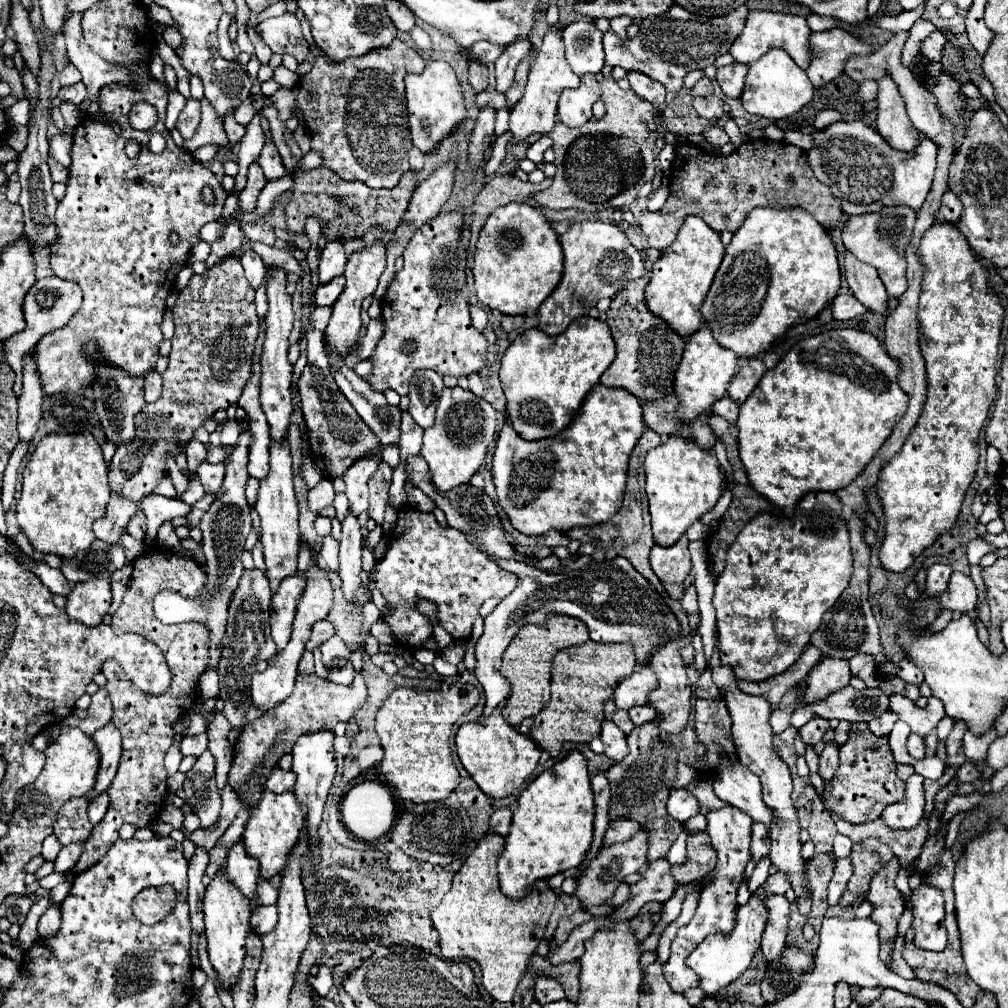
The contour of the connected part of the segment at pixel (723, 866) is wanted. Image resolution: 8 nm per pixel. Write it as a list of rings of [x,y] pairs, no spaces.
[[[725,806],[719,810],[711,810],[707,816],[707,834],[711,838],[713,848],[717,850],[717,866],[713,870],[713,882],[705,884],[701,890],[701,898],[699,898],[699,906],[695,910],[695,916],[691,918],[689,924],[681,926],[677,930],[677,936],[671,942],[671,956],[669,960],[663,964],[663,972],[665,972],[665,980],[669,982],[669,986],[675,992],[685,992],[691,986],[697,986],[697,976],[695,972],[685,964],[685,956],[707,936],[707,934],[715,934],[715,932],[731,932],[733,924],[735,924],[735,894],[739,888],[739,882],[743,880],[743,872],[747,866],[747,860],[751,856],[749,846],[751,846],[751,826],[753,820],[733,808],[733,806]]]

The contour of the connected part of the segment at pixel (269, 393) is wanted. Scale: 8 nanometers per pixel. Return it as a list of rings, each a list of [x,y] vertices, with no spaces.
[[[275,268],[269,286],[267,286],[267,296],[269,296],[269,312],[267,312],[267,338],[265,338],[265,346],[263,346],[263,358],[261,358],[261,366],[263,366],[263,374],[261,374],[261,408],[267,416],[269,428],[271,428],[271,436],[273,438],[281,438],[287,434],[287,426],[289,426],[289,416],[293,412],[291,406],[291,370],[293,366],[287,360],[287,348],[289,348],[289,334],[293,328],[293,310],[291,310],[291,296],[285,292],[285,272],[281,268]]]

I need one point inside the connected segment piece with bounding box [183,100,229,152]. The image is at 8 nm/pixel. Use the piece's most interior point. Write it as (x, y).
(211, 131)

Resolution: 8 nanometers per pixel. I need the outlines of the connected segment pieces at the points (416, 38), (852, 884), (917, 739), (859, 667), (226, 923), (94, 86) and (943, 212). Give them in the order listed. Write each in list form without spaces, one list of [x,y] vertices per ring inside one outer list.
[[[414,26],[410,30],[411,38],[415,42],[415,46],[421,50],[429,50],[432,48],[432,42],[427,33],[418,26]]]
[[[853,844],[853,852],[851,852],[851,862],[853,862],[853,876],[847,884],[847,890],[841,898],[841,906],[851,904],[859,894],[865,894],[869,888],[869,880],[875,872],[879,872],[881,864],[879,864],[879,856],[865,848],[863,844]]]
[[[911,734],[909,736],[909,754],[915,756],[915,758],[925,758],[925,740],[919,736],[919,734]]]
[[[856,654],[849,660],[849,667],[851,674],[863,678],[869,688],[877,688],[879,686],[879,678],[873,678],[875,670],[877,670],[873,656],[869,656],[869,654]]]
[[[221,868],[215,878],[209,882],[207,890],[205,890],[205,932],[207,932],[207,940],[209,940],[209,960],[213,964],[213,968],[219,972],[225,988],[229,988],[241,968],[243,968],[243,956],[245,956],[245,938],[247,932],[251,930],[249,926],[249,898],[245,898],[239,888],[229,880],[227,870]]]
[[[73,14],[65,22],[65,42],[67,42],[69,62],[83,74],[83,84],[87,86],[87,98],[95,98],[97,90],[105,84],[111,84],[111,80],[133,84],[133,78],[129,76],[127,68],[101,60],[101,56],[89,52],[89,48],[81,44],[81,14]]]
[[[947,190],[935,218],[937,218],[937,222],[953,222],[955,224],[959,220],[959,216],[961,216],[961,200],[955,192]]]

